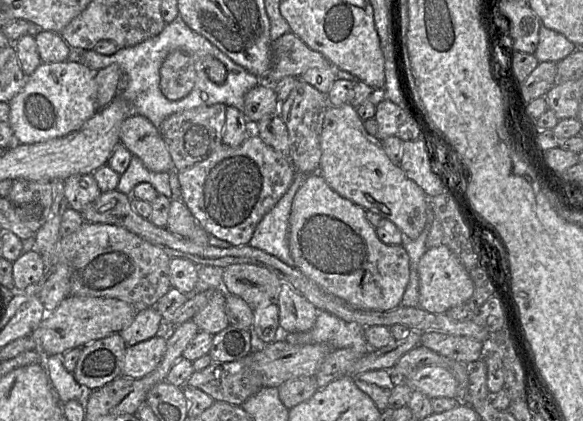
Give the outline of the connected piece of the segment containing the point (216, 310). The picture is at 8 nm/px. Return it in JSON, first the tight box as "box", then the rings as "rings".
{"box":[193,290,228,335],"rings":[[[216,290],[209,302],[193,317],[199,331],[215,335],[228,327],[225,314],[226,295],[224,290]]]}

